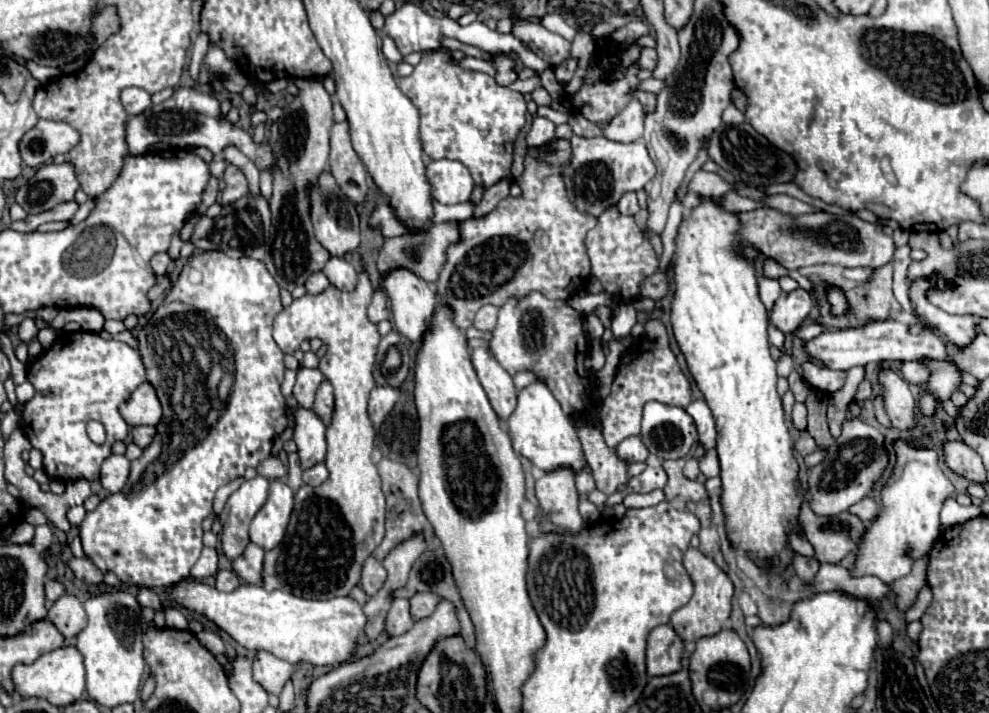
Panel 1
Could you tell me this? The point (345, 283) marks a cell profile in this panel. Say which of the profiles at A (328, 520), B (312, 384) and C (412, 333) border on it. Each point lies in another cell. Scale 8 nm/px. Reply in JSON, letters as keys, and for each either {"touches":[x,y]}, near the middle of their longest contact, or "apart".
{"A":{"touches":[347,291]},"B":"apart","C":"apart"}

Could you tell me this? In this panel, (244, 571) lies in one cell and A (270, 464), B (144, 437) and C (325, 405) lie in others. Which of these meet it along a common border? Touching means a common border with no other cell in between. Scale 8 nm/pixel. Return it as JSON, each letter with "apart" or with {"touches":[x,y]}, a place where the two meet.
{"A":"apart","B":"apart","C":"apart"}

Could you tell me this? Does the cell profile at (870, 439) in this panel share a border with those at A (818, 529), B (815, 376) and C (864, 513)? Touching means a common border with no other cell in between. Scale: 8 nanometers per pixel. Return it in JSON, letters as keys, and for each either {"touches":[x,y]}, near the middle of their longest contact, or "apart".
{"A":{"touches":[824,515]},"B":{"touches":[820,390]},"C":{"touches":[859,501]}}

